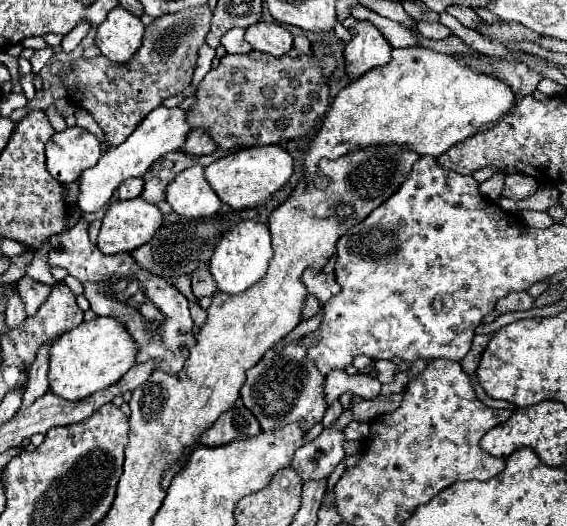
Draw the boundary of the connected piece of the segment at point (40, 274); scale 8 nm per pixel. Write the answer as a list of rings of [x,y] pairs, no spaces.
[[[49,240],[39,248],[39,250],[35,250],[33,252],[33,260],[31,260],[31,264],[27,266],[27,270],[25,270],[25,276],[31,276],[31,278],[35,278],[35,280],[39,280],[39,282],[45,282],[45,284],[49,284],[49,286],[53,286],[57,280],[51,276],[51,272],[49,272],[49,262],[47,262],[47,254],[49,254]]]

